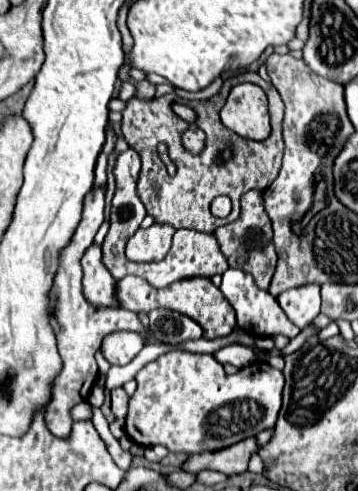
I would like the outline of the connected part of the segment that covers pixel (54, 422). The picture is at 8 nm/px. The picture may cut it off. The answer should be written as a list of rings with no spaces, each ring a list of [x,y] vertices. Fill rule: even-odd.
[[[103,184],[99,188],[93,186],[87,192],[87,196],[83,200],[81,222],[77,224],[77,230],[73,232],[69,244],[65,248],[61,248],[61,252],[59,252],[59,268],[55,272],[53,288],[49,290],[49,300],[51,300],[49,322],[51,322],[51,328],[57,336],[57,348],[59,348],[59,356],[63,360],[63,368],[51,386],[53,400],[47,404],[45,422],[47,422],[47,428],[51,430],[51,434],[57,438],[69,438],[71,424],[73,424],[73,420],[69,416],[69,408],[77,402],[83,402],[89,396],[93,384],[97,382],[99,370],[97,370],[97,362],[95,362],[95,352],[99,350],[103,336],[109,332],[115,332],[115,330],[133,330],[133,332],[141,332],[141,336],[145,340],[145,326],[141,324],[141,320],[135,312],[109,308],[109,306],[97,308],[97,306],[89,304],[83,294],[83,268],[81,268],[79,260],[81,260],[85,248],[89,244],[93,244],[93,238],[103,222],[105,192],[107,192],[107,184]]]

